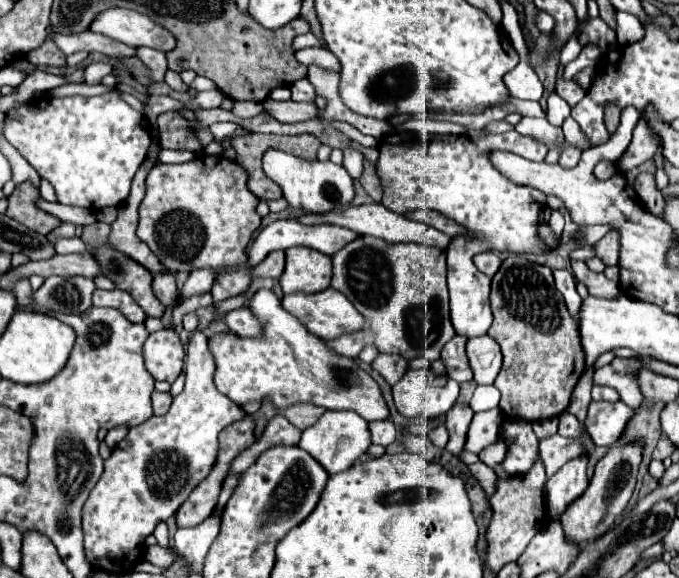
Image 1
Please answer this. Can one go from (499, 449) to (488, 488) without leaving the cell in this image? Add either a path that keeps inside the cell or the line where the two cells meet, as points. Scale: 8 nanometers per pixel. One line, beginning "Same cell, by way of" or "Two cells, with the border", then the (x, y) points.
Two cells, with the border (480, 461), (489, 466), (489, 468), (492, 468), (495, 471), (495, 474), (497, 475), (498, 479)

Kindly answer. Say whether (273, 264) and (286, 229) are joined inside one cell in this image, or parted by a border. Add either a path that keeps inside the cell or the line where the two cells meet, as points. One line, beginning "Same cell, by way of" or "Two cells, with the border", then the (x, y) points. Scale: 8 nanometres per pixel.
Two cells, with the border (251, 269), (253, 269), (255, 266), (258, 266), (271, 252), (276, 252), (277, 250), (285, 251)

